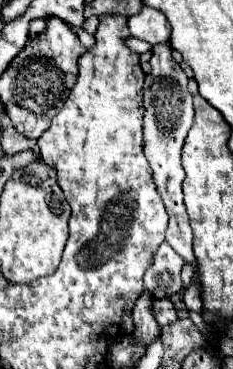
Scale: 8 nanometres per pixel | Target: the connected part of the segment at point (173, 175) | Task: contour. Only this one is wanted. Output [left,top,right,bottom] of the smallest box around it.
[143,44,195,264]

